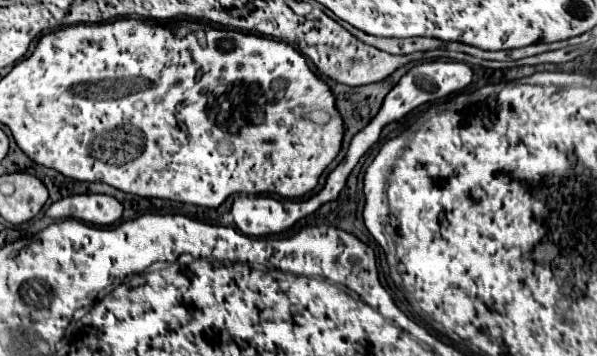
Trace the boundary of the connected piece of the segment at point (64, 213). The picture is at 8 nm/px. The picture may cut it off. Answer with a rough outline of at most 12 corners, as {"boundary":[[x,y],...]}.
{"boundary":[[72,195],[52,203],[52,219],[112,225],[122,203],[112,195]]}

